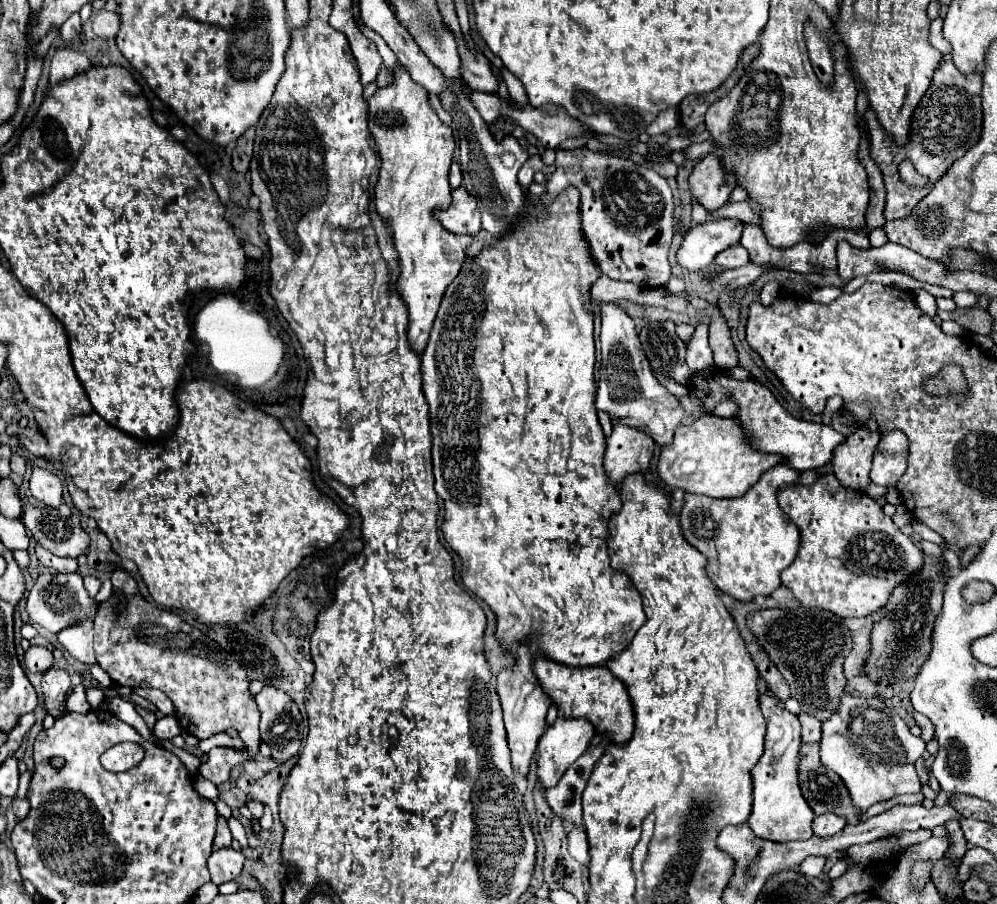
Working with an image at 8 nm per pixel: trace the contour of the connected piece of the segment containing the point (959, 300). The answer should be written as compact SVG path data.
M968 290L966 292L956 292L954 302L956 302L958 308L972 308L976 304L976 296L974 296L974 292L968 292Z

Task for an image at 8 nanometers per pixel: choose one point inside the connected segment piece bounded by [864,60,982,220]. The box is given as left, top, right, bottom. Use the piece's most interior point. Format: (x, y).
(945, 125)

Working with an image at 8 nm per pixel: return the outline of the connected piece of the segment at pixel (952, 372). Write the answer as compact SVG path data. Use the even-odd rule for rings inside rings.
M948 366L936 378L926 380L926 392L930 394L950 394L950 392L968 394L968 384L960 372L960 366Z

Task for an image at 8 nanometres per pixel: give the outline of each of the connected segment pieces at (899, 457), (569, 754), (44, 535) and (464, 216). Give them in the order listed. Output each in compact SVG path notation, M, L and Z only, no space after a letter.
M900 430L886 432L876 448L872 470L870 470L870 480L884 488L894 486L898 482L900 474L904 474L904 470L906 470L908 444L910 442L904 436L904 432L900 432Z
M558 716L538 742L538 776L544 788L558 784L568 766L584 754L594 738L594 726L584 718Z
M26 502L20 520L26 526L26 530L30 530L34 540L56 556L80 558L88 550L90 536L80 526L80 522L72 516L60 516L56 508Z
M462 186L452 192L452 204L446 210L436 210L434 218L454 234L476 234L480 230L478 200Z

